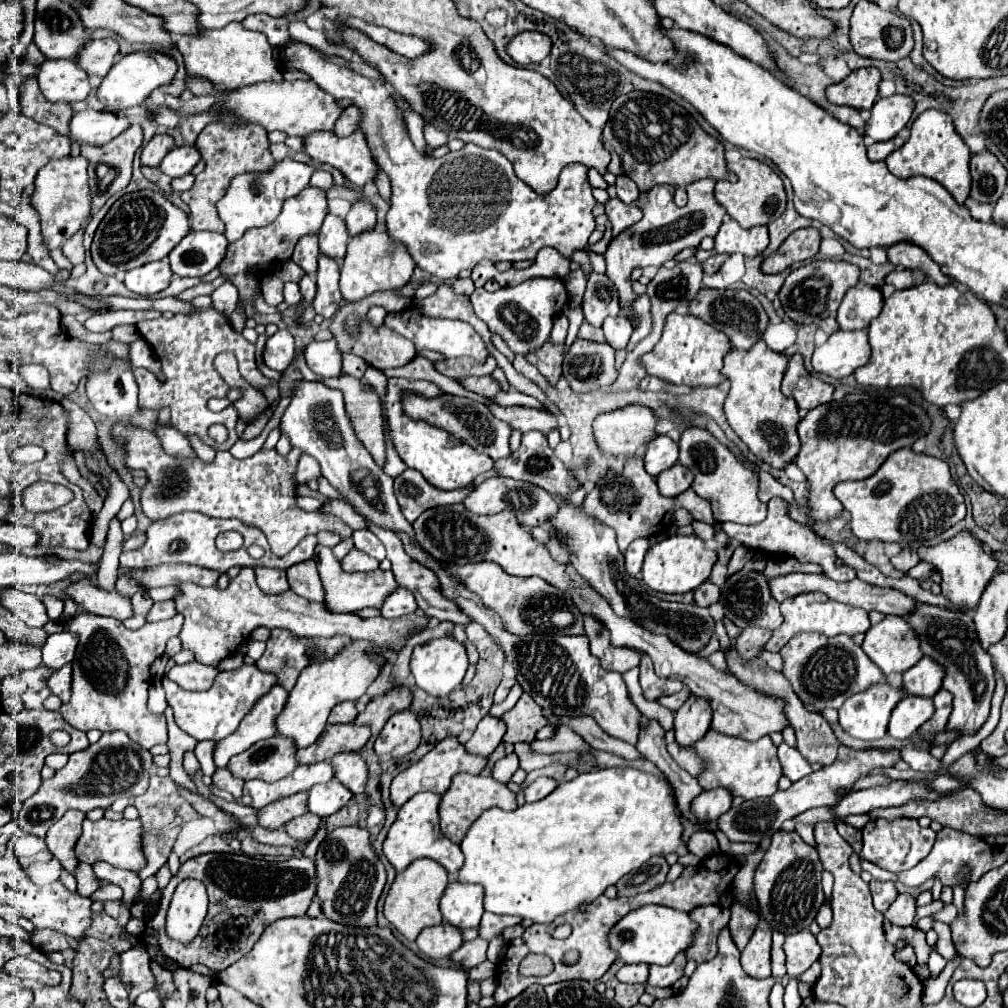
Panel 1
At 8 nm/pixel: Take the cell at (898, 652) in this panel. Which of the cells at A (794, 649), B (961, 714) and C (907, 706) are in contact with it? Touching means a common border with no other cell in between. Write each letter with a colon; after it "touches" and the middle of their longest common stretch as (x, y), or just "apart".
A: touches (872, 661)
B: touches (914, 634)
C: apart

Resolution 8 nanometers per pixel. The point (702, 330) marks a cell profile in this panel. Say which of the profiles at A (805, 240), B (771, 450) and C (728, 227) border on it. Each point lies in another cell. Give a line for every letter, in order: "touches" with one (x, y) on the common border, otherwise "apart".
A: apart
B: touches (722, 364)
C: apart

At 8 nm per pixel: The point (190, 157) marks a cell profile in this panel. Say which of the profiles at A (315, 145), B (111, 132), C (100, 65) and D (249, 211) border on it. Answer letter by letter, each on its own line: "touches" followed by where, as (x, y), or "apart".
A: apart
B: apart
C: apart
D: apart

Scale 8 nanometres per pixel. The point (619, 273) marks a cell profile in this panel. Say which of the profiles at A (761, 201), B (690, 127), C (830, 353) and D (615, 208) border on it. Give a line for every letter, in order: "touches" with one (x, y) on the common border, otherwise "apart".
A: touches (716, 199)
B: touches (673, 190)
C: apart
D: touches (632, 223)

